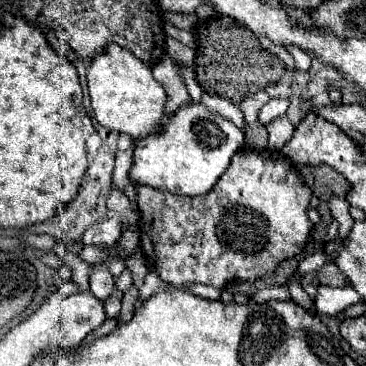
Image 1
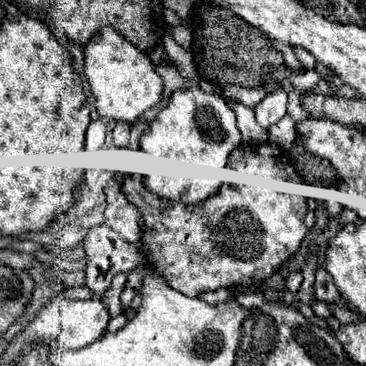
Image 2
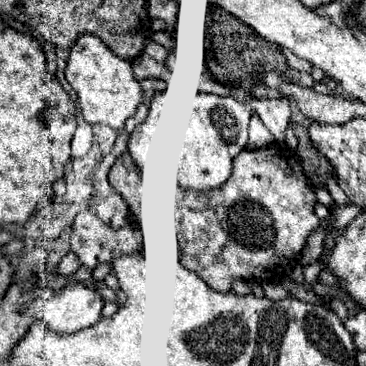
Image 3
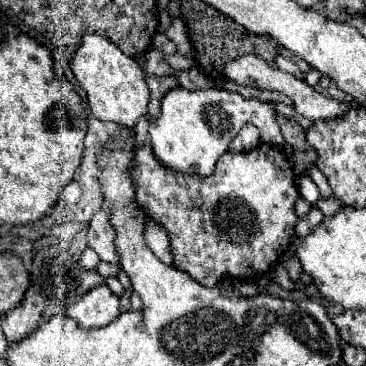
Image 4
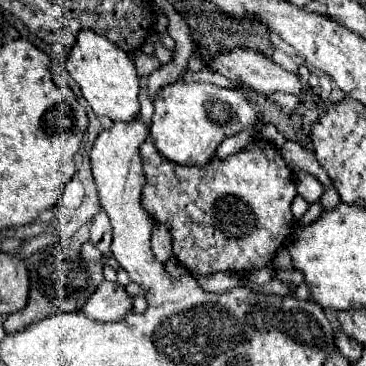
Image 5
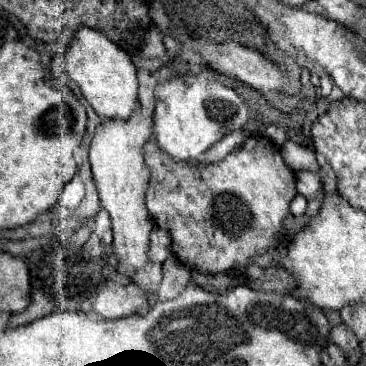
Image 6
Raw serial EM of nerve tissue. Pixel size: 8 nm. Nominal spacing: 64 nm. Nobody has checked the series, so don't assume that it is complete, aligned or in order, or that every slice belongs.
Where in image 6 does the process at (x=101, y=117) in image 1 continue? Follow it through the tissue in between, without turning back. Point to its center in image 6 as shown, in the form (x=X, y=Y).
(x=106, y=74)

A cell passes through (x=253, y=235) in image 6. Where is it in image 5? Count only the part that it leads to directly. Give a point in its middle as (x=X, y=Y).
(x=231, y=218)

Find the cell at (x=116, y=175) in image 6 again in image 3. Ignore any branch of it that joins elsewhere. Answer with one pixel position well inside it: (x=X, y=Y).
(x=236, y=350)

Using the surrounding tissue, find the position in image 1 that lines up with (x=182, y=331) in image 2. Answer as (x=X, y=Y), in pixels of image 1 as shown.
(x=182, y=327)

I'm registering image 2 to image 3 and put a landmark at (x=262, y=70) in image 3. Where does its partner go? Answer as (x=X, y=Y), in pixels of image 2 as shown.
(x=255, y=62)

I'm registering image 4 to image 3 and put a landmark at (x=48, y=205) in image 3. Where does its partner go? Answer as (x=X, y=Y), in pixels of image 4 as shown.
(x=63, y=206)

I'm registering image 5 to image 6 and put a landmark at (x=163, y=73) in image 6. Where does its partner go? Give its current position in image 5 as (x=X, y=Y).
(x=163, y=73)

